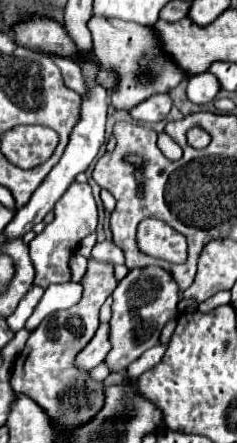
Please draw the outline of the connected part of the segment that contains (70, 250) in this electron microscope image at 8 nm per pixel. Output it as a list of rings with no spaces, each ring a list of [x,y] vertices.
[[[71,183],[71,187],[61,195],[59,203],[53,207],[55,219],[29,243],[31,261],[35,265],[35,285],[47,289],[51,283],[63,283],[71,279],[69,273],[69,257],[75,253],[79,241],[95,231],[97,227],[97,205],[91,195],[91,187],[87,183]]]

